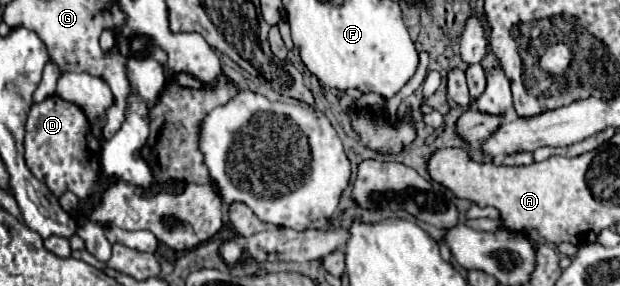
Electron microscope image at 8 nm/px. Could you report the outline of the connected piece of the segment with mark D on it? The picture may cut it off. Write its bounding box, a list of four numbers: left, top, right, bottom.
[25,96,101,200]

